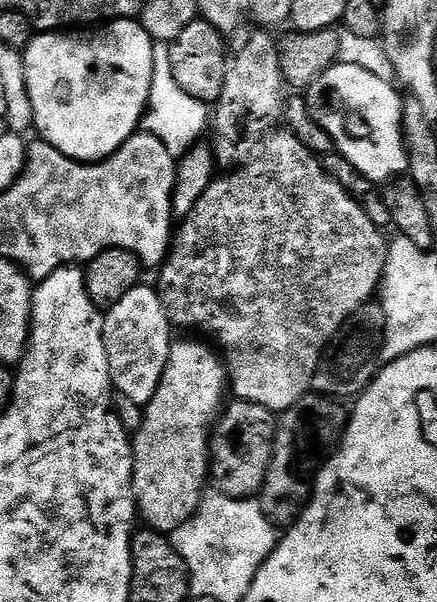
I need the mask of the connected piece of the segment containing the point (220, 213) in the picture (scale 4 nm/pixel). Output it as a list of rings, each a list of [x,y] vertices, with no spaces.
[[[282,130],[271,134],[265,140],[261,154],[251,158],[245,165],[223,174],[226,175],[223,179],[222,176],[215,178],[214,182],[208,185],[208,189],[204,189],[204,197],[196,201],[192,213],[185,215],[177,224],[172,235],[170,254],[166,256],[166,262],[161,266],[162,276],[159,277],[158,283],[156,282],[156,290],[164,305],[164,313],[168,317],[171,328],[178,330],[179,327],[182,333],[197,333],[213,341],[217,350],[224,356],[228,372],[228,387],[233,398],[244,402],[254,402],[275,413],[281,413],[292,405],[296,405],[296,401],[303,399],[311,390],[316,369],[320,365],[323,353],[326,352],[327,345],[334,339],[334,334],[358,310],[371,302],[381,288],[388,258],[388,239],[387,236],[382,236],[385,235],[383,228],[376,226],[368,217],[366,210],[362,208],[362,204],[354,196],[349,195],[322,168],[322,159],[318,155],[306,148],[289,130]]]

